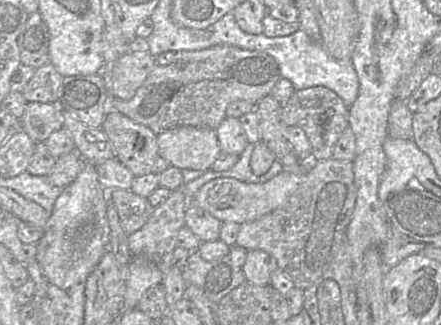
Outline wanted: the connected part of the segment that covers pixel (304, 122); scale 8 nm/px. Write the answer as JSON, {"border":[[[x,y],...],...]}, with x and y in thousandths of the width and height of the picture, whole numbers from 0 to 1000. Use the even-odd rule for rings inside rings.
{"border":[[[732,265],[671,277],[639,320],[639,345],[653,391],[676,391],[692,406],[705,446],[710,498],[753,489],[755,452],[791,385],[791,332],[760,283]]]}

